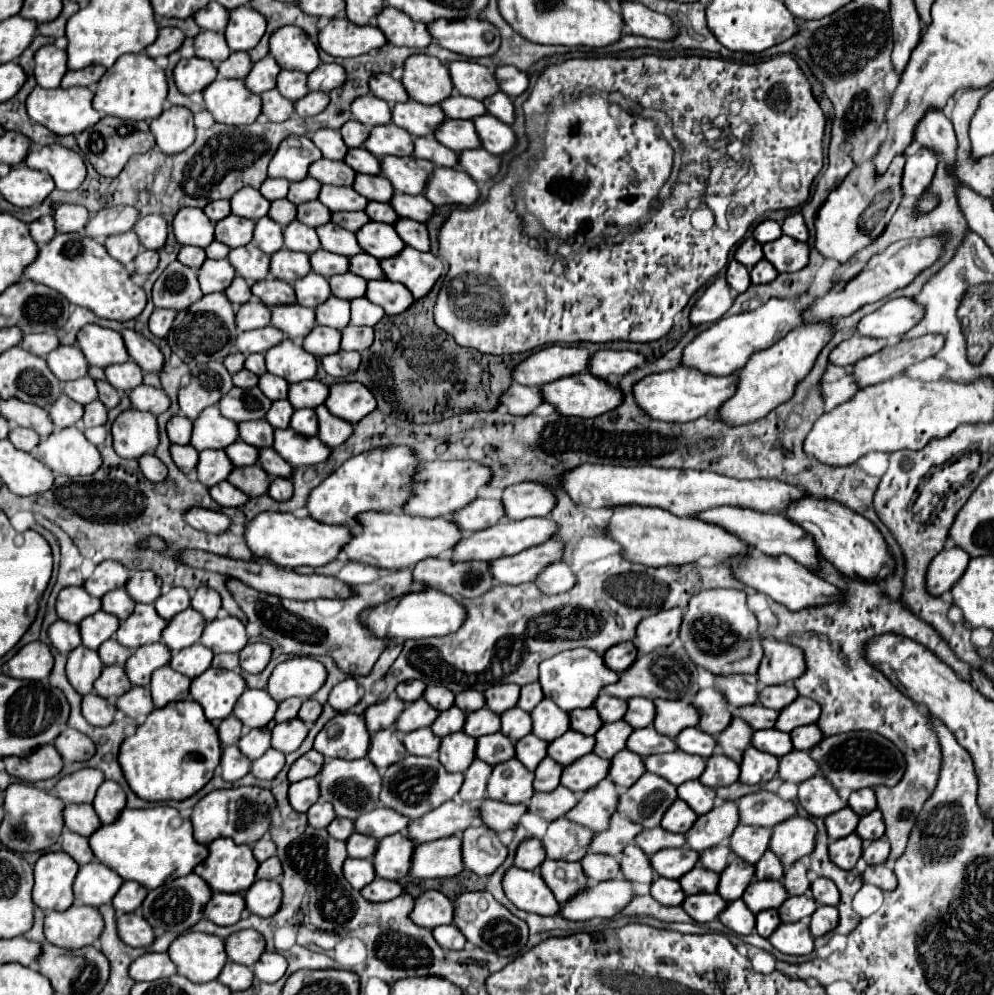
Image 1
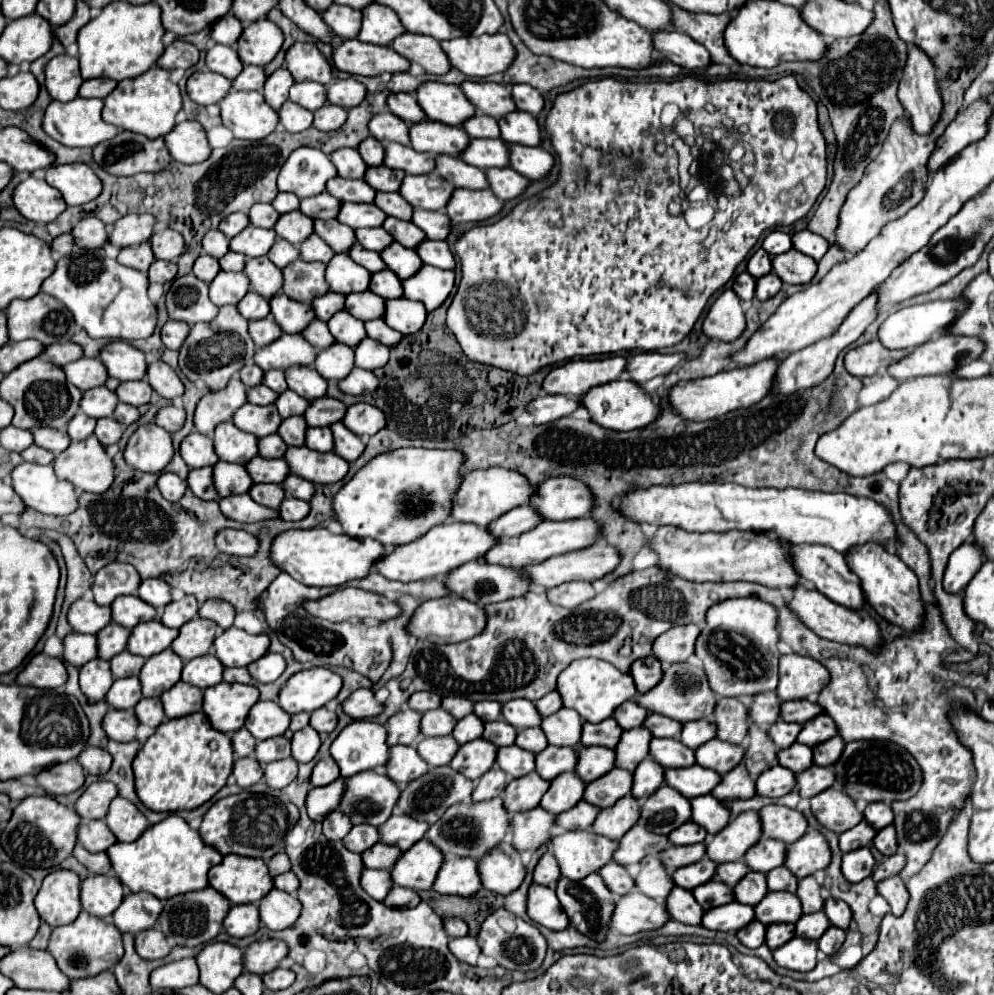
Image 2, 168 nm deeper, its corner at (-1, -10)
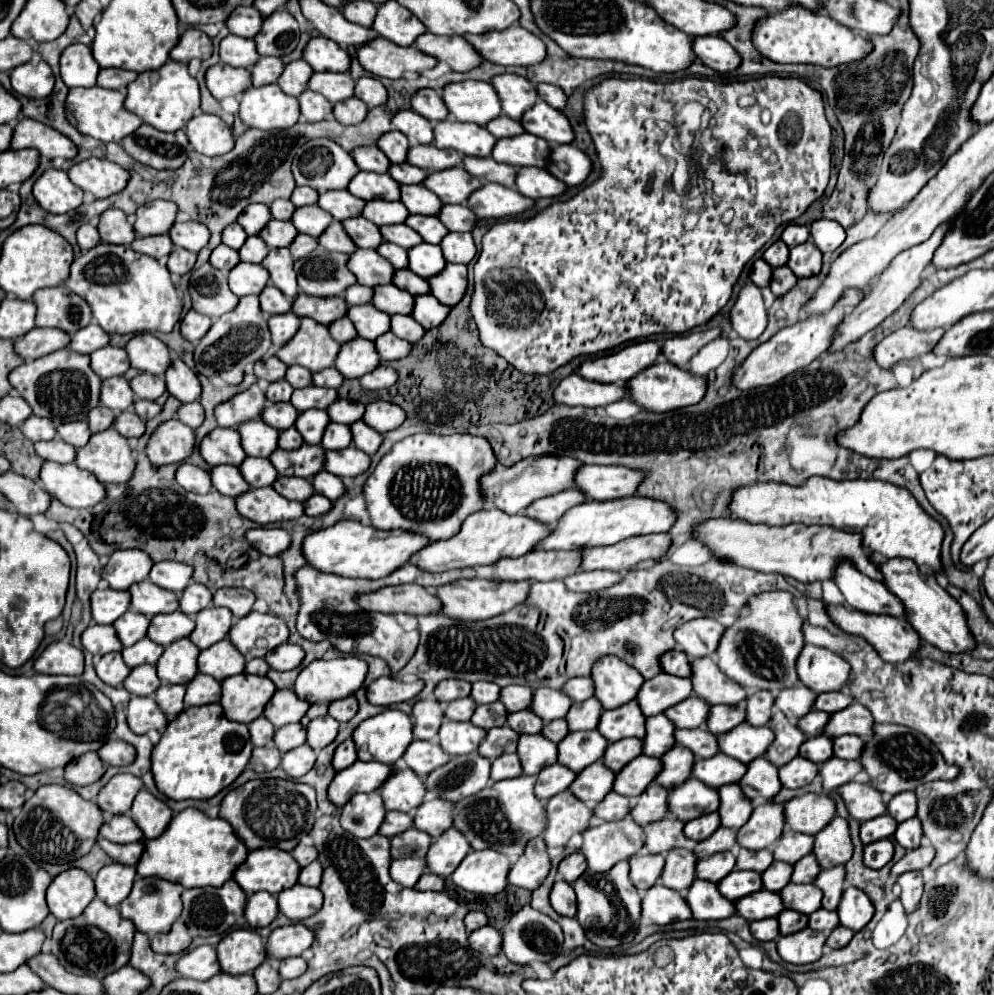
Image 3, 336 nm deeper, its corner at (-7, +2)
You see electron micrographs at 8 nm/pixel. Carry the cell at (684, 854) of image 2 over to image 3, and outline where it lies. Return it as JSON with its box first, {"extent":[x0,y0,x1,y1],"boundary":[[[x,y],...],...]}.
{"extent":[694,826,736,860],"boundary":[[[720,826],[718,832],[714,832],[710,838],[706,838],[704,842],[698,842],[694,852],[700,860],[706,860],[708,856],[712,854],[718,854],[718,852],[728,852],[736,846],[736,832],[732,828],[724,828]]]}

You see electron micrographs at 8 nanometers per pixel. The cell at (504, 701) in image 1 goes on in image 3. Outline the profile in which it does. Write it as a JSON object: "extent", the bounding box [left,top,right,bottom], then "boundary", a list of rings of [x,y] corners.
{"extent":[532,688,572,722],"boundary":[[[538,688],[534,692],[534,700],[532,700],[532,710],[546,722],[564,718],[568,714],[568,708],[572,706],[572,700],[560,692],[560,690],[552,690],[552,688]]]}

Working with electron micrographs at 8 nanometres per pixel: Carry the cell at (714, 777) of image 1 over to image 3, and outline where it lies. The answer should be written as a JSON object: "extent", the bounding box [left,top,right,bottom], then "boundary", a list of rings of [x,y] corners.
{"extent":[738,756,782,800],"boundary":[[[764,756],[748,764],[748,772],[744,774],[744,778],[738,784],[748,798],[772,800],[782,790],[778,768],[770,764]]]}

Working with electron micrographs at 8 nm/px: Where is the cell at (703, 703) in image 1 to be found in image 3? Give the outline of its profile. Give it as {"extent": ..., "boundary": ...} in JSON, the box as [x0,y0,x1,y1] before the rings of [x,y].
{"extent":[746,690,774,726],"boundary":[[[760,690],[758,694],[752,694],[746,698],[746,720],[752,726],[766,726],[772,718],[772,706],[774,706],[774,694],[768,690]]]}

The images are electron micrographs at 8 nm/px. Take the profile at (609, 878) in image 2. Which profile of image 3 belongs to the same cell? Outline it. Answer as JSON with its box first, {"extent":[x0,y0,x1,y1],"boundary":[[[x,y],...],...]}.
{"extent":[628,854,664,892],"boundary":[[[636,854],[628,862],[630,862],[630,880],[640,892],[652,888],[660,878],[660,872],[664,870],[662,854]]]}

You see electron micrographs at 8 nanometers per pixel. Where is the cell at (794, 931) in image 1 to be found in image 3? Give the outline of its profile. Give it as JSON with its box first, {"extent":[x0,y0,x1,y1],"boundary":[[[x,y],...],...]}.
{"extent":[776,928,826,964],"boundary":[[[804,928],[796,934],[780,936],[780,940],[776,940],[776,946],[778,946],[778,954],[784,962],[810,964],[810,962],[820,960],[824,942],[826,942],[824,932]]]}

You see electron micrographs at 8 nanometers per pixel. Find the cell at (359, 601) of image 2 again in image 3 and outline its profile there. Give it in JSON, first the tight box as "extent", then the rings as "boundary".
{"extent":[360,584,442,614],"boundary":[[[402,584],[402,586],[388,586],[378,592],[370,592],[360,596],[360,606],[372,612],[406,612],[406,614],[438,614],[442,612],[440,598],[430,594],[424,586],[418,584]]]}

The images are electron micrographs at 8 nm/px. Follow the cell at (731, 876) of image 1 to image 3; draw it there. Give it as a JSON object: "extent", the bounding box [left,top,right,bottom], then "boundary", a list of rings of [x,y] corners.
{"extent":[762,862,792,892],"boundary":[[[772,862],[766,872],[762,872],[762,882],[764,888],[770,892],[780,892],[790,882],[792,876],[792,864],[786,862]]]}

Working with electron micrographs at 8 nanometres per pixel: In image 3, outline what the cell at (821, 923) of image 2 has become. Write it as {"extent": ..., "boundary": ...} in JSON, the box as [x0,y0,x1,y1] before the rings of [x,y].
{"extent":[808,908,840,934],"boundary":[[[820,908],[820,910],[816,910],[816,912],[810,914],[808,926],[810,926],[812,930],[820,930],[820,932],[826,932],[826,934],[828,934],[828,932],[832,932],[836,926],[840,926],[840,920],[838,920],[838,914],[836,914],[836,912],[830,912],[830,910]]]}

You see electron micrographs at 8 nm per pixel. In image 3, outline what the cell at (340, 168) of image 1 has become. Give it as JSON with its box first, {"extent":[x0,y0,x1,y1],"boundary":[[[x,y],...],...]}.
{"extent":[348,172,400,200],"boundary":[[[358,172],[348,190],[362,198],[362,200],[400,200],[400,184],[396,184],[392,180],[392,176],[388,174],[372,174],[372,172]]]}

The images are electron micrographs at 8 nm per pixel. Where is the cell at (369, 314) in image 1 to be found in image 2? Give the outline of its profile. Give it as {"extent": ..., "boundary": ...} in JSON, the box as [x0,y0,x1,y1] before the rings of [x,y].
{"extent":[364,318,402,346],"boundary":[[[382,318],[364,322],[364,328],[366,328],[368,338],[374,338],[374,340],[386,344],[386,346],[396,346],[400,342],[400,338],[402,338],[402,334],[396,332],[394,328],[390,328]]]}

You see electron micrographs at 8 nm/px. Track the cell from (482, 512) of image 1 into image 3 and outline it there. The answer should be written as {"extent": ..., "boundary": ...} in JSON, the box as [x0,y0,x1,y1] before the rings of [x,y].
{"extent":[524,488,588,526],"boundary":[[[570,488],[570,490],[564,490],[560,494],[548,496],[548,498],[540,498],[534,504],[530,504],[530,508],[524,514],[534,520],[554,526],[556,520],[560,520],[560,516],[564,516],[564,512],[568,512],[576,504],[588,502],[588,496],[584,496],[584,492],[578,492],[578,490],[580,488]]]}

